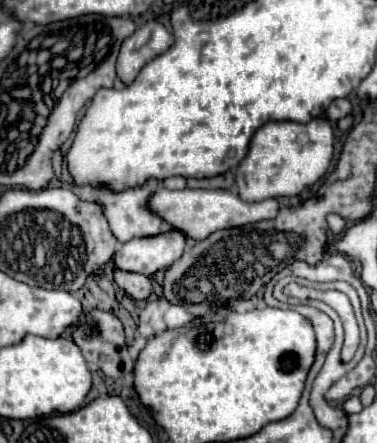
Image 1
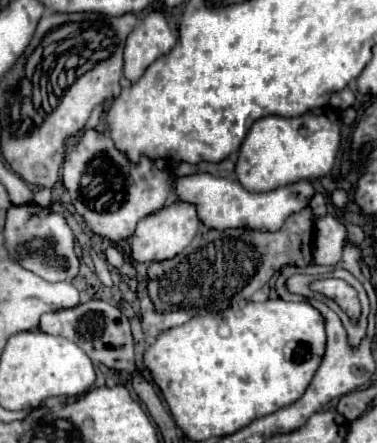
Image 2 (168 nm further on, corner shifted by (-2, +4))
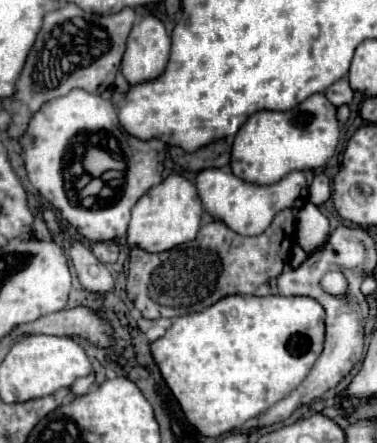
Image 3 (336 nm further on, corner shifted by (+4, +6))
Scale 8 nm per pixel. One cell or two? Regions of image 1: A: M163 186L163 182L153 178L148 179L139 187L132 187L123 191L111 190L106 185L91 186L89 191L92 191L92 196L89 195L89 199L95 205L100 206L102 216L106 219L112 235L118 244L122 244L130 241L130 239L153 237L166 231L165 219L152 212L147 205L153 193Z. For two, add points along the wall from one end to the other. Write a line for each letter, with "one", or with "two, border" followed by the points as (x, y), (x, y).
A: one

